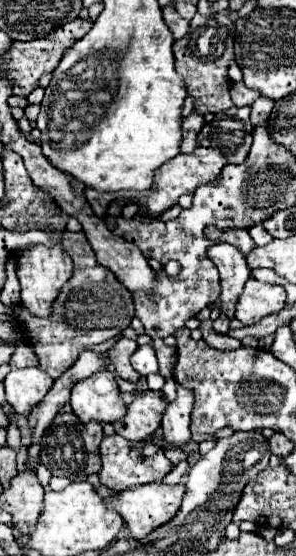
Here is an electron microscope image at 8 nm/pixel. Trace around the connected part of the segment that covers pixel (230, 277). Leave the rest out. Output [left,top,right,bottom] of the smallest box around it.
[207,243,251,317]

